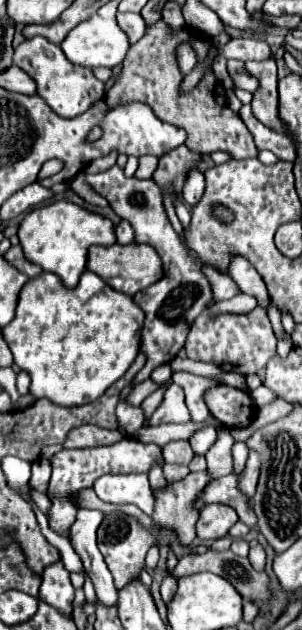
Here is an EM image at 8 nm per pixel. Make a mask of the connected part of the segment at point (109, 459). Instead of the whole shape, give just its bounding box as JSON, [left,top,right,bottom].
[48,436,164,536]

